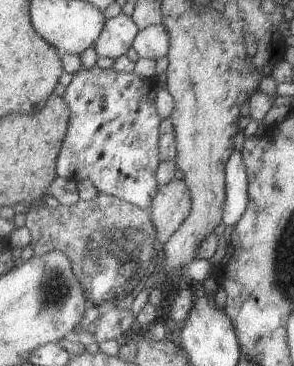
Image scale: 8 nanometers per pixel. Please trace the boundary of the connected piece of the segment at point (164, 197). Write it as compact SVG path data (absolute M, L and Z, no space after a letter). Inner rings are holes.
M175 179L159 186L148 212L160 247L175 234L191 209L192 198L184 181Z

